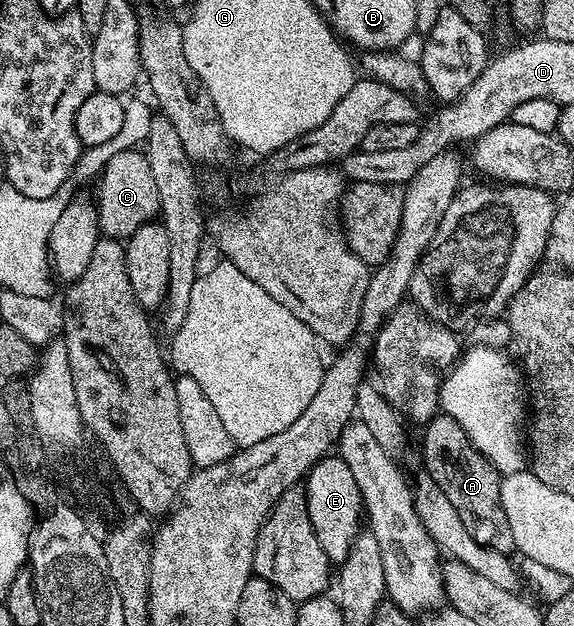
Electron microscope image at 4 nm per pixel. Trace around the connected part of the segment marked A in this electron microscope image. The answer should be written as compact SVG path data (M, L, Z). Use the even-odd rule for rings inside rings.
M438 415L424 426L425 438L421 441L421 453L425 456L425 469L428 480L451 499L451 507L463 519L471 539L475 539L486 550L494 553L514 552L511 527L499 499L502 474L481 453L481 450L470 441L468 435L455 423L455 419Z

